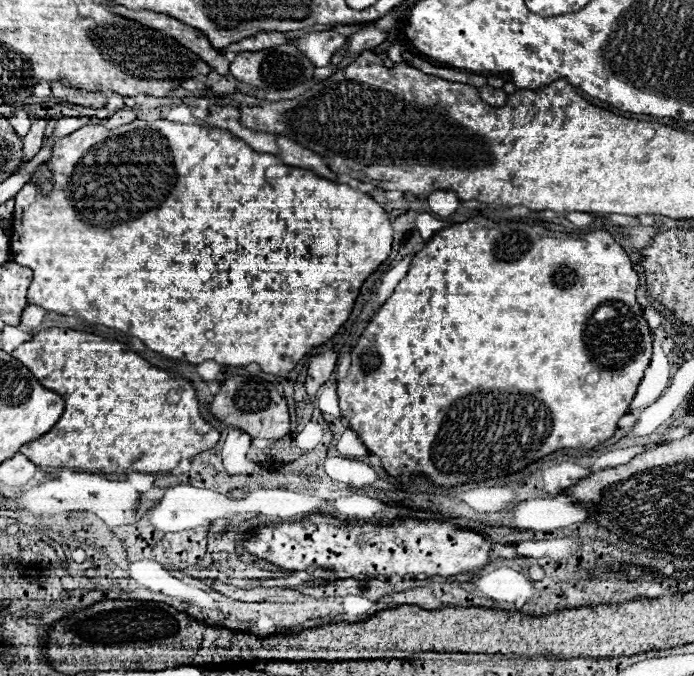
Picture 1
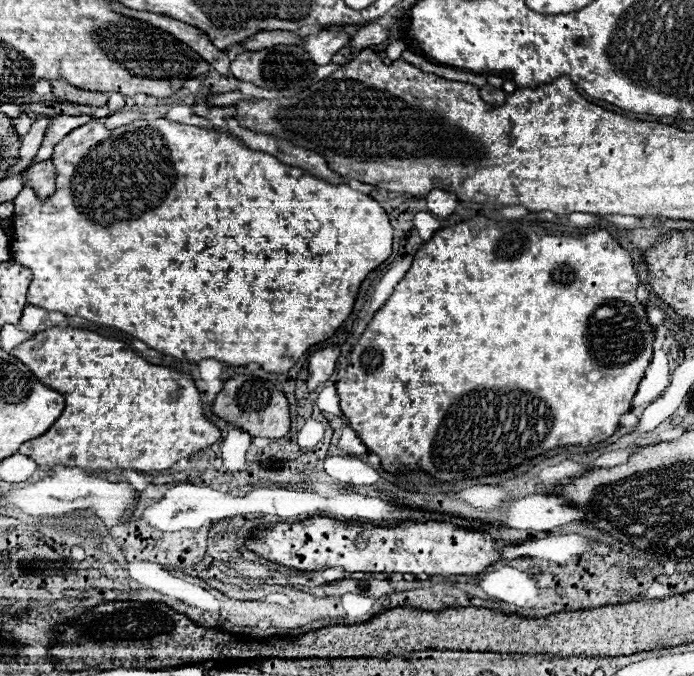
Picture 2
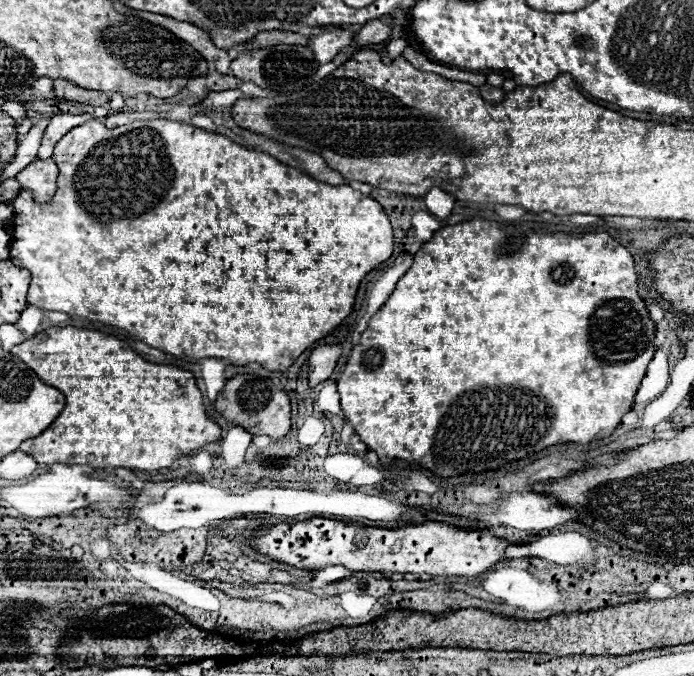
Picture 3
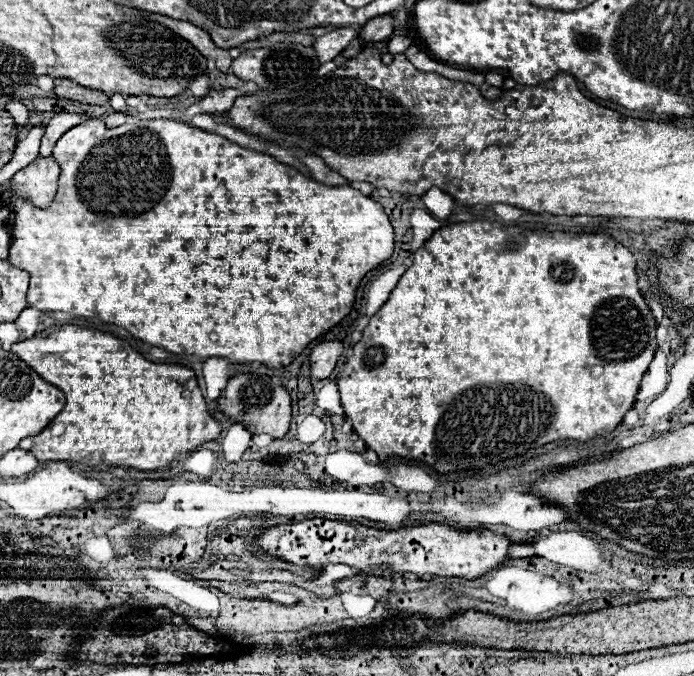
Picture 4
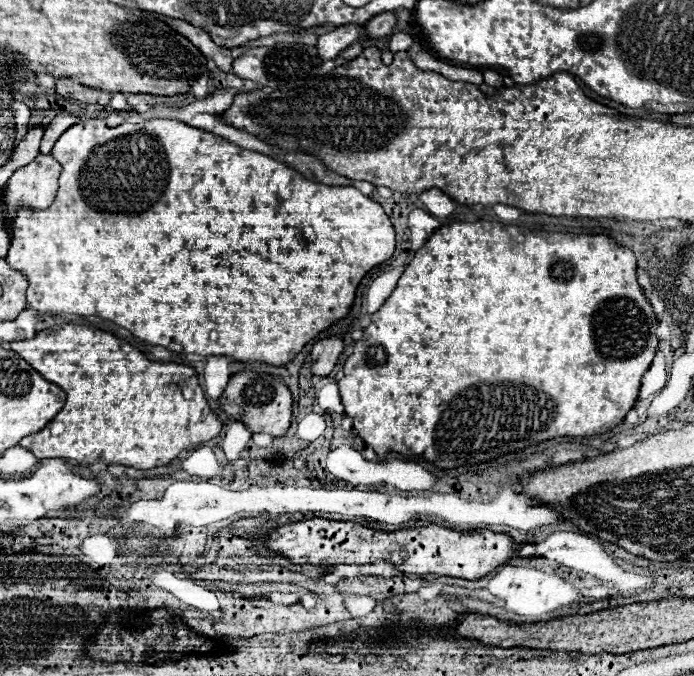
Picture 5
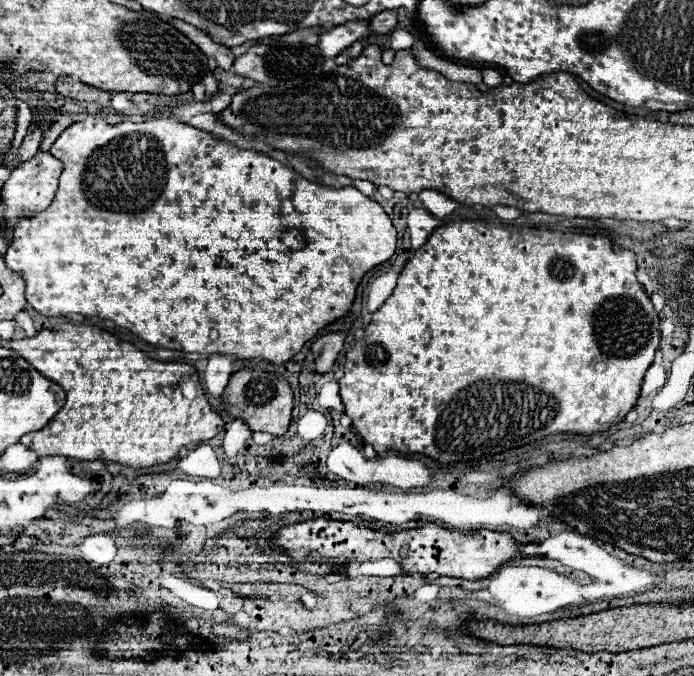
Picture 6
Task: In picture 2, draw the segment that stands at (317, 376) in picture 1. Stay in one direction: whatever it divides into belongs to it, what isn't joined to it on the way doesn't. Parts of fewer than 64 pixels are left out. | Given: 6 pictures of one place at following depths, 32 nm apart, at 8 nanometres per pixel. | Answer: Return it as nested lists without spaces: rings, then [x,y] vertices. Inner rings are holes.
[[[322,348],[308,358],[308,390],[310,392],[314,392],[316,386],[320,386],[332,376],[338,356],[340,356],[338,348]]]

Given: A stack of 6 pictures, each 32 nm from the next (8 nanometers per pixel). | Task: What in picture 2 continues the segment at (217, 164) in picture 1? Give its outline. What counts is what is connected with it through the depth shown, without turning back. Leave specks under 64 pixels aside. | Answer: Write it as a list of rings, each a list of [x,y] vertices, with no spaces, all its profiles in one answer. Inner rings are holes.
[[[166,118],[134,120],[132,124],[108,130],[104,124],[92,120],[66,134],[54,146],[52,162],[58,176],[56,192],[48,200],[38,200],[30,188],[22,188],[14,198],[16,210],[10,258],[12,262],[30,268],[34,274],[28,288],[28,304],[114,326],[178,360],[186,358],[190,362],[200,362],[204,358],[214,358],[230,366],[256,362],[266,372],[284,374],[310,346],[324,342],[336,332],[336,328],[350,316],[362,280],[392,254],[392,226],[388,214],[376,200],[352,190],[348,184],[332,186],[318,180],[300,168],[282,164],[270,154],[250,150],[240,140],[216,130],[178,124]]]

